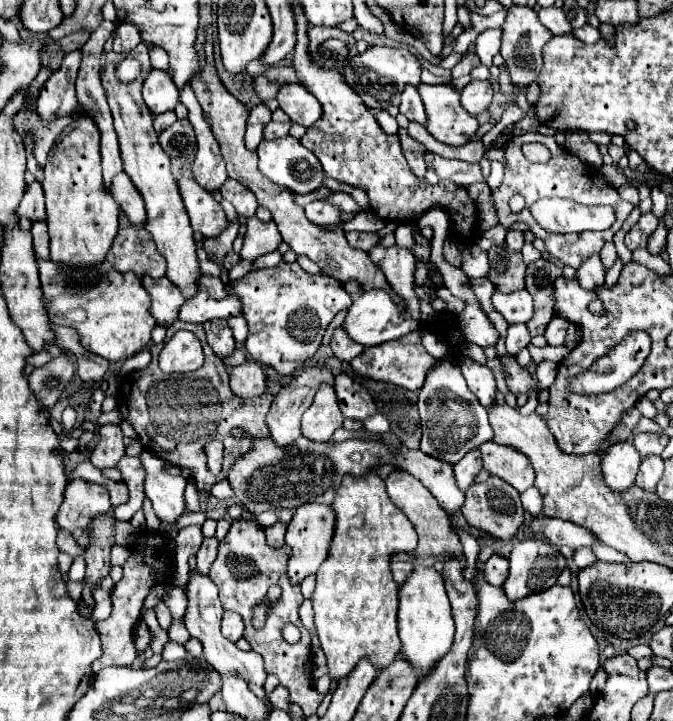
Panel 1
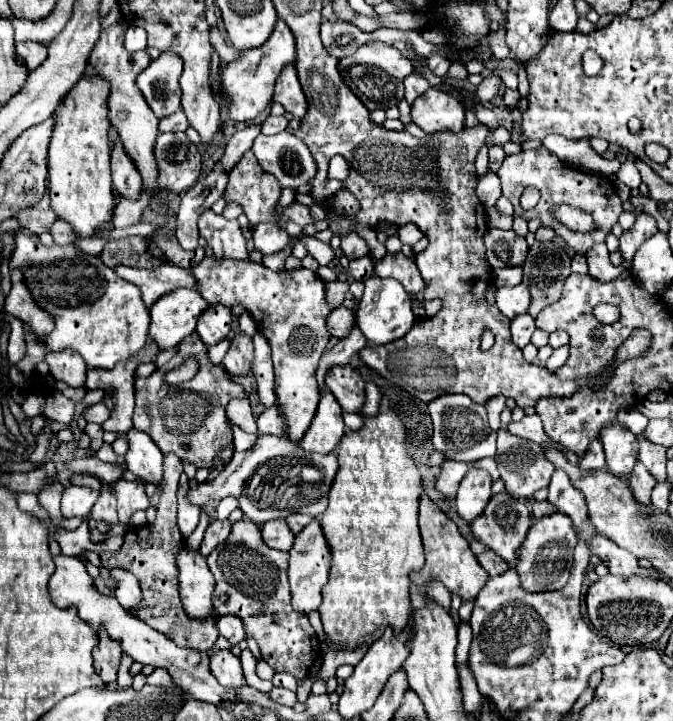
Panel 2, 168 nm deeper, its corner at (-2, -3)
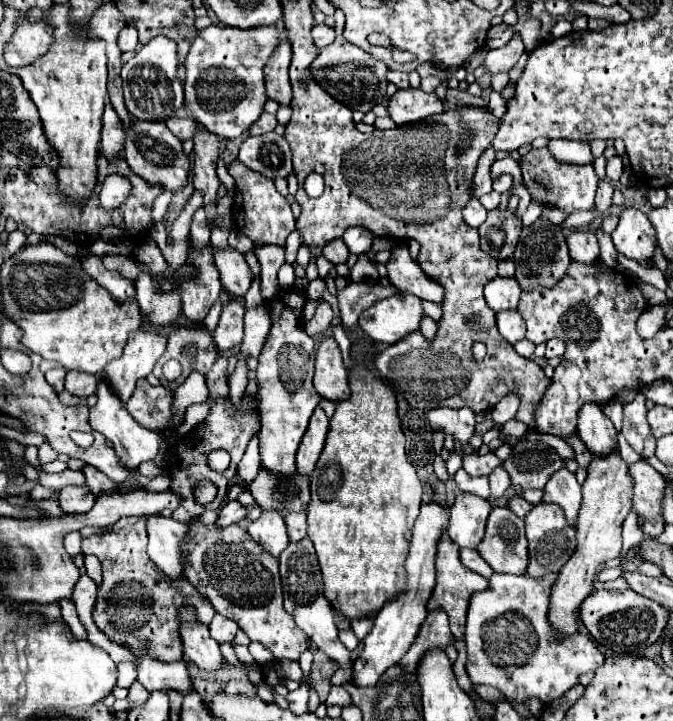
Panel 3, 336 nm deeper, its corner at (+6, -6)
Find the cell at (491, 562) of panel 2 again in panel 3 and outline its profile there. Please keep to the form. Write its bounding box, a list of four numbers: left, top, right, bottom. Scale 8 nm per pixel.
[460,550,494,578]

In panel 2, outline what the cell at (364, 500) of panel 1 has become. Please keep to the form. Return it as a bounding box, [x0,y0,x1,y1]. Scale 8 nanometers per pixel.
[318,395,424,649]

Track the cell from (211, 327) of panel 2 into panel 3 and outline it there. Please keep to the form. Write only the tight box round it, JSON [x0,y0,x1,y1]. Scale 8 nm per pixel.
[180,246,220,324]

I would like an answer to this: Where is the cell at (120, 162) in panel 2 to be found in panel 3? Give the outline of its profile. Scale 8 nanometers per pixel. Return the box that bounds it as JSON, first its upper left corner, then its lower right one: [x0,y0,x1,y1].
[102,104,124,158]

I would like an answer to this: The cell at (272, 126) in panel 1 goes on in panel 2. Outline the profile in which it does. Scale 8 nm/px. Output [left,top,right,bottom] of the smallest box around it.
[262,117,288,135]

